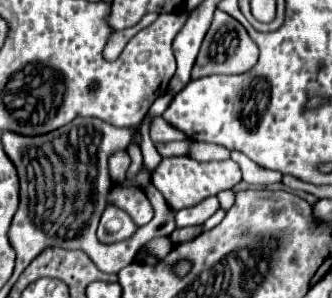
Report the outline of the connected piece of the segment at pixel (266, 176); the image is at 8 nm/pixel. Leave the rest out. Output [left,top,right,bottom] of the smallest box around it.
[231,151,281,185]

